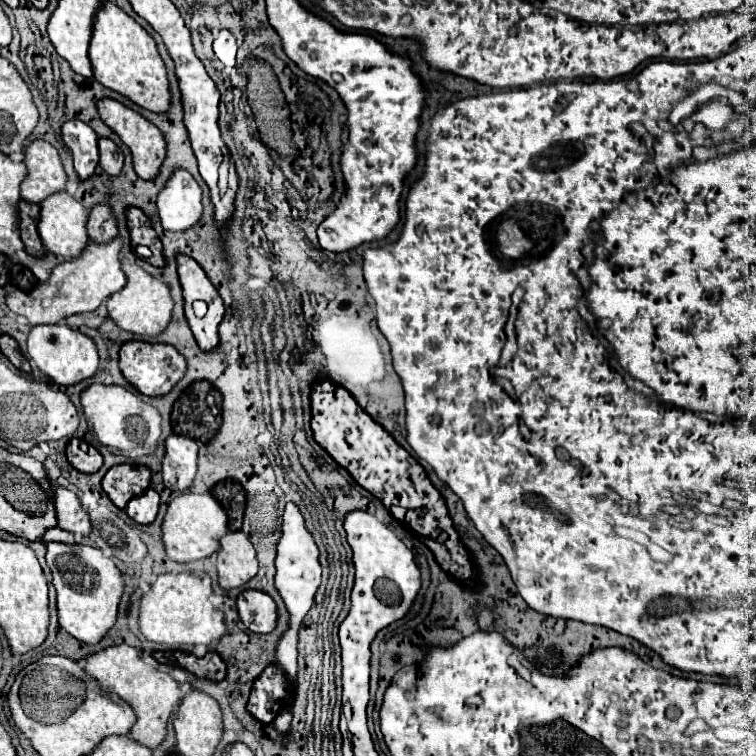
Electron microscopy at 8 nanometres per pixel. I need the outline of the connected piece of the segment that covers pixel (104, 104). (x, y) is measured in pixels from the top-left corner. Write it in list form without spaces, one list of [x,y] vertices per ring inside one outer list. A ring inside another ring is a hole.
[[[102,98],[102,102],[98,102],[98,114],[100,114],[102,120],[108,122],[110,130],[114,130],[120,136],[120,140],[130,148],[132,164],[134,164],[136,174],[144,180],[152,180],[158,174],[160,164],[166,156],[166,142],[164,142],[160,130],[152,122],[148,122],[144,116],[134,112],[132,108],[124,106],[124,104],[120,104],[118,100],[112,100],[112,98]]]

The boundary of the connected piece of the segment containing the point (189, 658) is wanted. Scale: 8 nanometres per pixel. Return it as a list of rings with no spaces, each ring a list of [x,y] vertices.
[[[180,652],[176,658],[176,664],[186,668],[198,678],[208,678],[208,680],[224,680],[226,678],[226,664],[216,652],[208,652],[204,658],[196,658],[194,654]]]

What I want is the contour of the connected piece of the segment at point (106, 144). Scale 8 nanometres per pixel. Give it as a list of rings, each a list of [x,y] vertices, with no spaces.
[[[100,138],[98,148],[100,148],[100,166],[102,166],[102,170],[110,176],[118,176],[120,170],[122,170],[122,156],[118,152],[118,146],[108,138]]]

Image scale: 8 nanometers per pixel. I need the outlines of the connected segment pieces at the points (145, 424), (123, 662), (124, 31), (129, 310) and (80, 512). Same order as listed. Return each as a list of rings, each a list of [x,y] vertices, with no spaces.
[[[92,384],[80,394],[80,404],[88,422],[88,430],[104,444],[112,454],[122,454],[124,458],[140,458],[152,454],[160,438],[160,414],[150,404],[142,402],[136,394],[122,386]]]
[[[126,644],[110,646],[110,648],[104,648],[100,652],[84,656],[84,670],[86,670],[86,674],[90,674],[98,682],[98,686],[104,692],[116,694],[132,706],[132,710],[136,714],[136,724],[132,726],[130,736],[136,742],[144,744],[146,748],[156,748],[164,740],[168,716],[170,716],[172,708],[182,698],[180,692],[178,692],[178,684],[170,674],[148,666],[138,656],[136,648],[126,646]]]
[[[102,2],[92,28],[92,40],[88,50],[94,80],[102,86],[130,98],[138,106],[152,112],[166,112],[170,94],[168,94],[168,78],[164,62],[156,50],[156,42],[152,36],[128,14],[124,14],[118,6],[110,2]]]
[[[122,264],[122,272],[126,274],[126,286],[108,298],[108,314],[114,320],[116,326],[122,330],[142,334],[142,336],[156,336],[160,334],[172,316],[172,298],[170,290],[164,282],[150,276],[146,270],[142,270],[136,264]]]
[[[62,486],[54,488],[54,508],[58,518],[58,528],[68,530],[72,534],[90,534],[90,520],[86,510],[82,508],[78,496]]]

